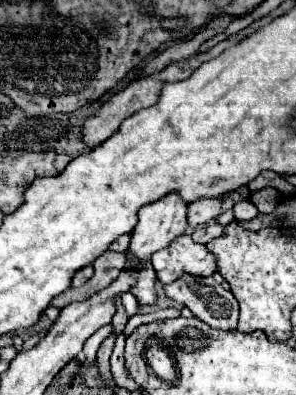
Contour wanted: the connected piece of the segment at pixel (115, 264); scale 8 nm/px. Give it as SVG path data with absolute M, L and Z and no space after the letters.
M104 251L96 261L94 261L94 275L90 281L86 281L82 287L70 287L64 293L60 293L58 297L52 299L52 307L64 309L66 305L74 303L74 301L86 301L90 299L94 293L106 289L122 271L126 263L125 253L115 251Z

